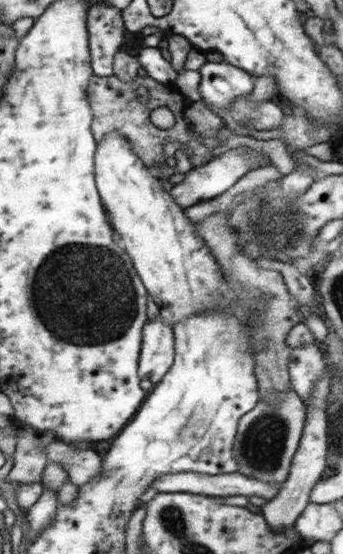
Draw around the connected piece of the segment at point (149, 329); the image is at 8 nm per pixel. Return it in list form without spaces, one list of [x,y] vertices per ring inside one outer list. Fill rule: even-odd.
[[[162,315],[146,319],[139,355],[138,375],[156,384],[172,367],[175,337],[173,329],[164,324]]]

